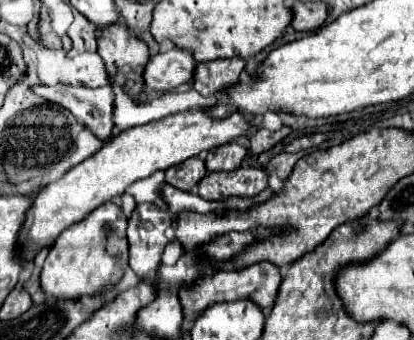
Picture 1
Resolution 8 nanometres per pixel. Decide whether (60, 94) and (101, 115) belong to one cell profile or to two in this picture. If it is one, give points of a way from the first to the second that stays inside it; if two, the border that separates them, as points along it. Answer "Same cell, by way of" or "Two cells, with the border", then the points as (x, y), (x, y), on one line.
Same cell, by way of (93, 123)

